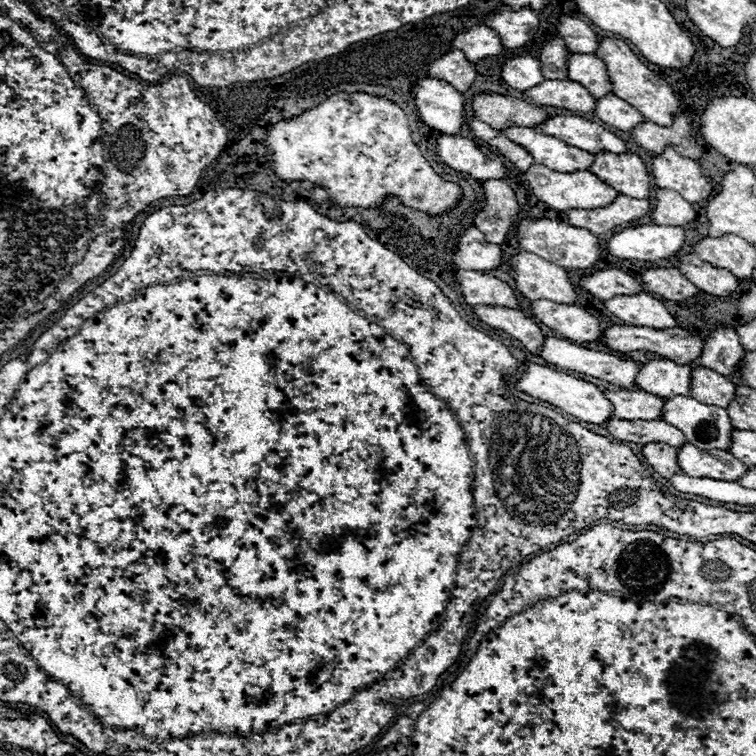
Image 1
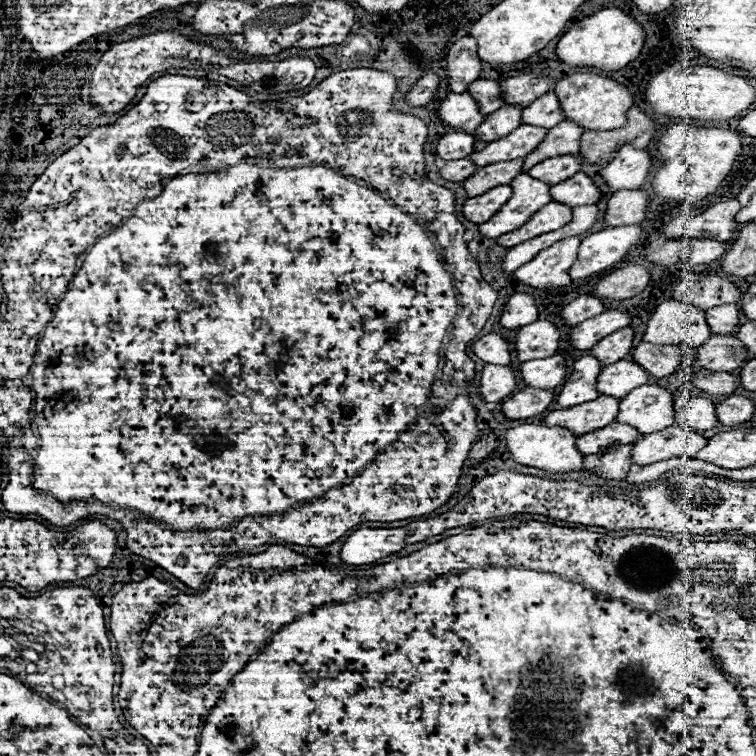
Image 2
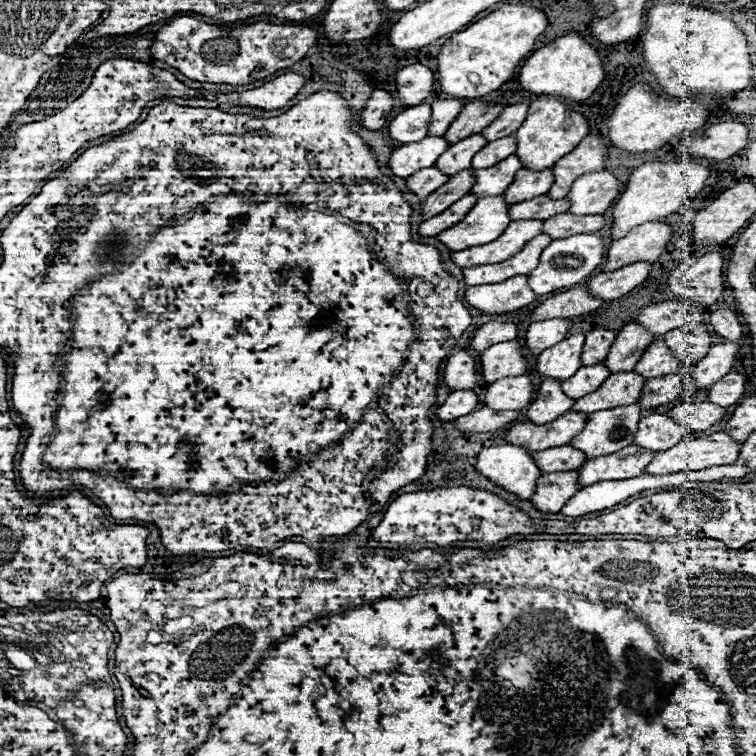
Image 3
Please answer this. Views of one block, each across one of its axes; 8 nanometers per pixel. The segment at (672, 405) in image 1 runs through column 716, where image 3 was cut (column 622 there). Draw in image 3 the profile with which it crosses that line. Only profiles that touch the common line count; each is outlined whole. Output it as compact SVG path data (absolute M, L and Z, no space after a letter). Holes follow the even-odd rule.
M636 404L588 414L584 430L570 440L570 446L584 452L588 458L620 452L632 444L638 420L640 408Z

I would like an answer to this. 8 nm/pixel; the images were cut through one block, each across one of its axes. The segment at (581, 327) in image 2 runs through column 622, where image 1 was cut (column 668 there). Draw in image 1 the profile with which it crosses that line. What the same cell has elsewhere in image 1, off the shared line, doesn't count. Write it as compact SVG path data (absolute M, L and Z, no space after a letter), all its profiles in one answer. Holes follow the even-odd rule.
M646 292L634 296L614 296L602 302L614 316L624 320L632 326L646 326L646 328L674 328L676 320L666 310L666 306L648 296Z

